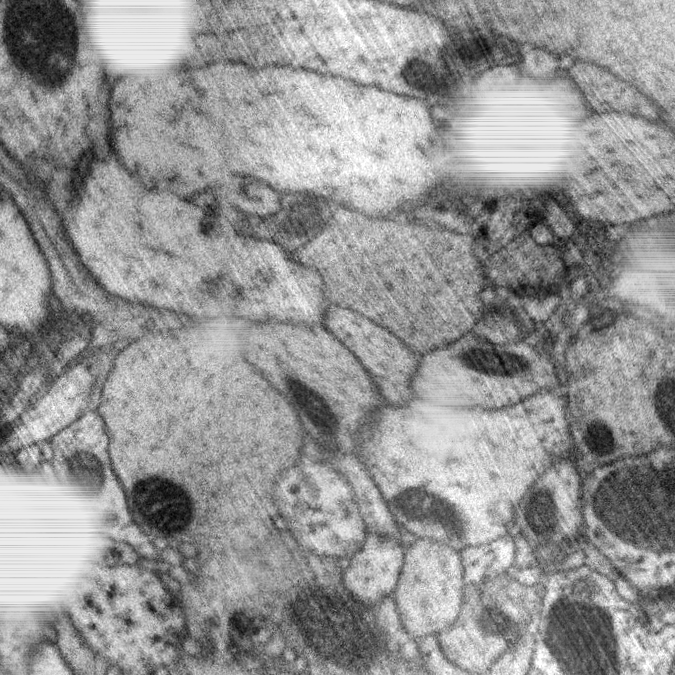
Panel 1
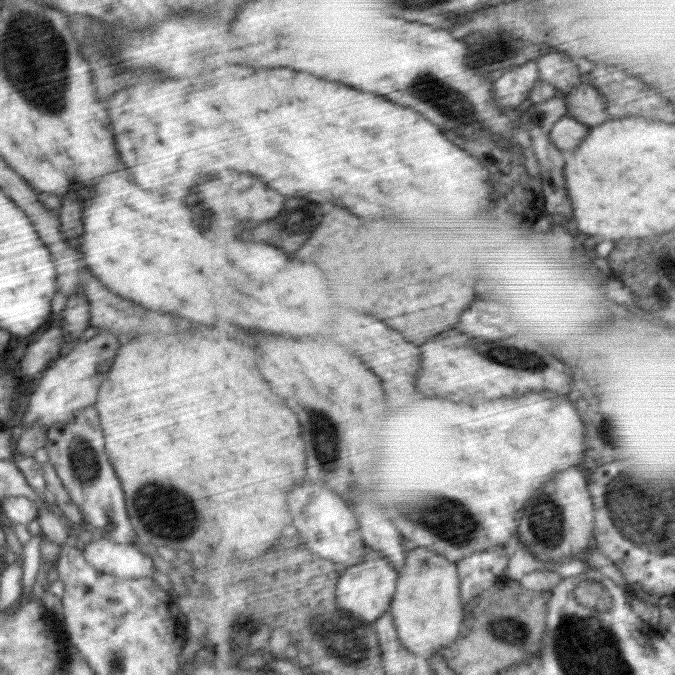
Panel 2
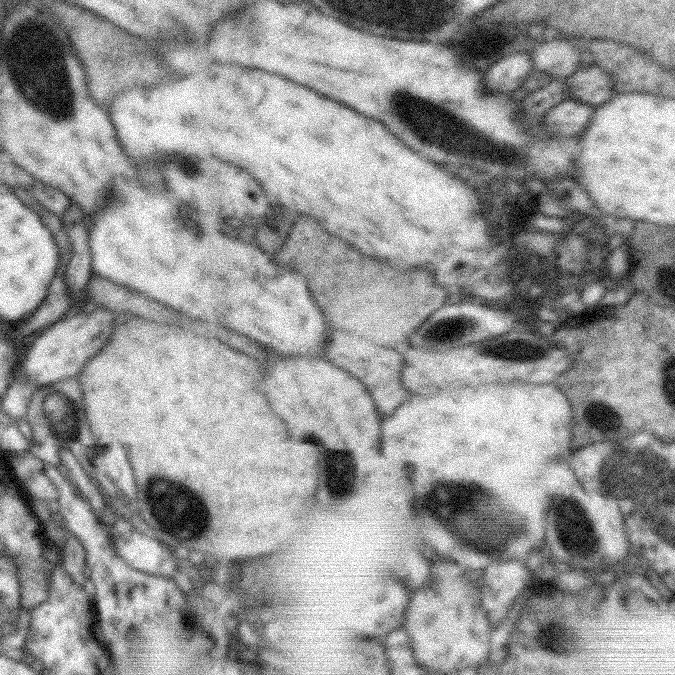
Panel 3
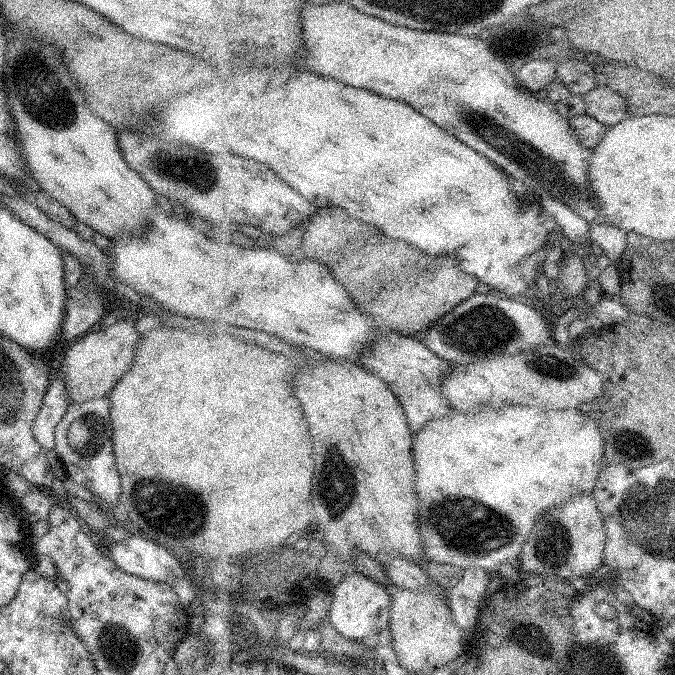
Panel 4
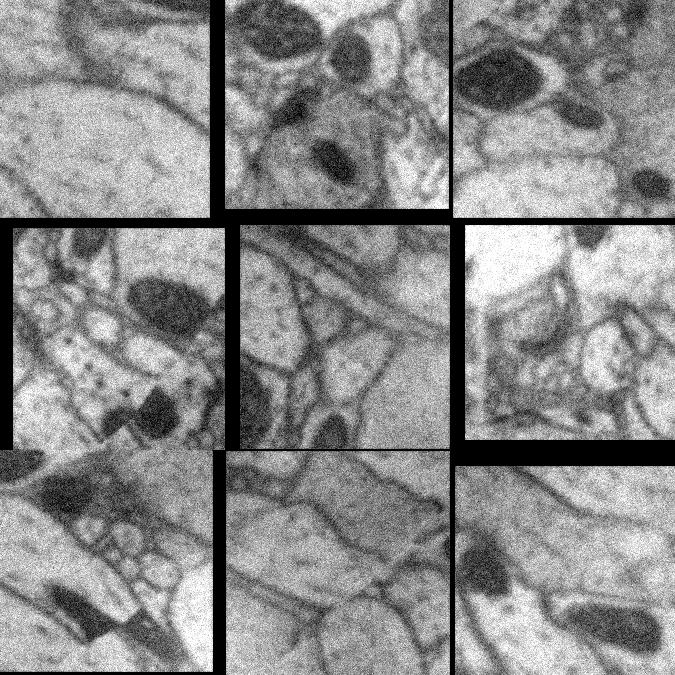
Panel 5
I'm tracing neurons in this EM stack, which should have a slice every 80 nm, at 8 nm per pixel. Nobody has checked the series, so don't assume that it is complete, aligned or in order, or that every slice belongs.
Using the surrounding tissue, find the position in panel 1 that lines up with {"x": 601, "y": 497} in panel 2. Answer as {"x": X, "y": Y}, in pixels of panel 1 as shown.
{"x": 595, "y": 503}

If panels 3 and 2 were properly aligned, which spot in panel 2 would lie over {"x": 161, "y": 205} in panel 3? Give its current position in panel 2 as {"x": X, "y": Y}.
{"x": 169, "y": 214}

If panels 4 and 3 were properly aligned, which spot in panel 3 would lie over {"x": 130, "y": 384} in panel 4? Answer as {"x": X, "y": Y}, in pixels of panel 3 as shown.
{"x": 112, "y": 364}

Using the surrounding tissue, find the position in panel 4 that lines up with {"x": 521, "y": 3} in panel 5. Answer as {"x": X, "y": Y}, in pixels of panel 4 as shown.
{"x": 507, "y": 257}

